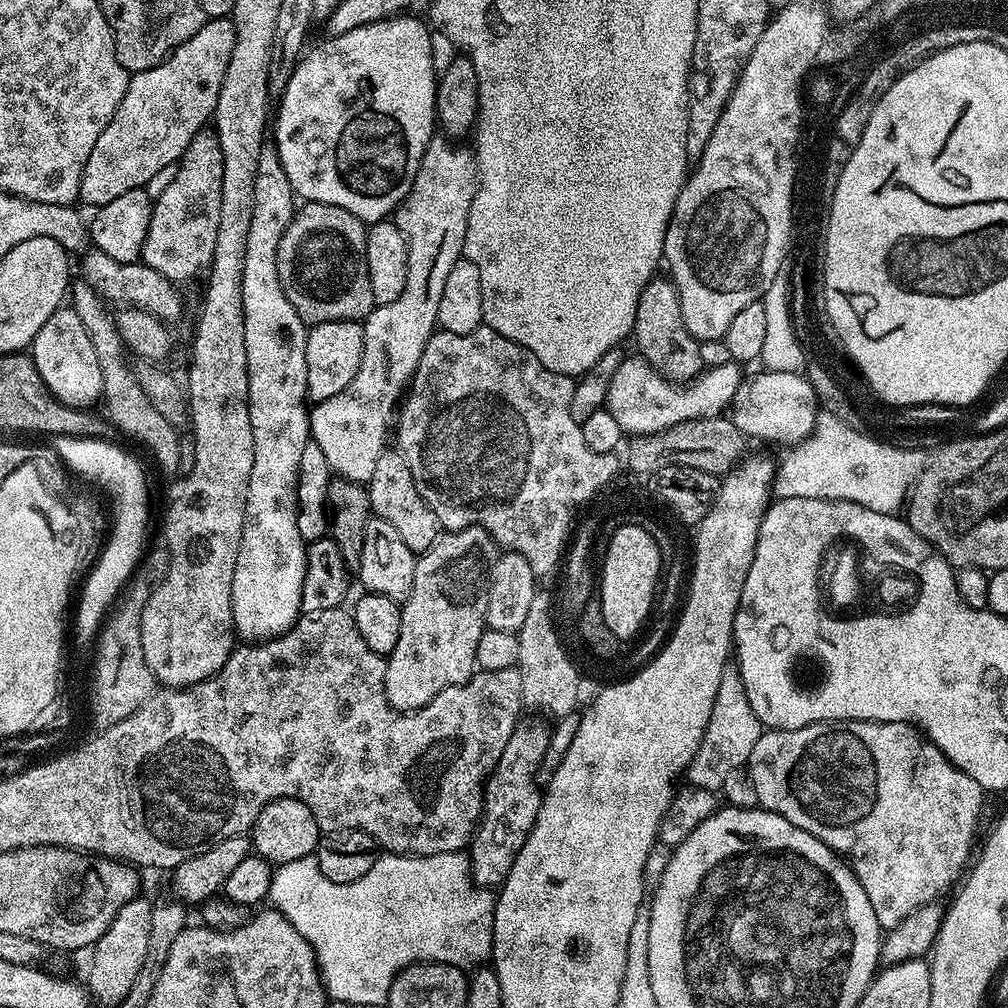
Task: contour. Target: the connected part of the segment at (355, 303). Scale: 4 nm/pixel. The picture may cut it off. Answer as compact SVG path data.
M304 202L293 211L290 226L282 234L282 242L278 242L278 282L282 282L282 290L286 298L294 306L294 310L304 319L305 325L321 324L331 320L363 321L370 315L374 302L374 290L370 290L370 274L366 266L366 234L365 221L354 214L342 210L338 206L330 206L322 202Z

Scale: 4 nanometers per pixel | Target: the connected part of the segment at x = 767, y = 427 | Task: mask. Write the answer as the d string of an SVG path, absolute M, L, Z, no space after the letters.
M760 370L748 381L741 379L730 405L730 418L734 426L749 441L765 440L768 444L801 444L808 428L812 428L817 412L816 394L805 377L798 372Z

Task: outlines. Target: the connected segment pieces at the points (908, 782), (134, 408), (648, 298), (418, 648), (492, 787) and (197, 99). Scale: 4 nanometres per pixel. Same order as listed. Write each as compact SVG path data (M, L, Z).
M820 720L798 730L764 730L754 742L754 750L750 750L746 770L758 793L759 807L782 814L786 822L814 834L846 861L862 890L866 890L881 929L897 928L922 906L939 901L939 896L961 879L973 855L972 839L986 799L984 788L970 774L954 767L942 750L913 725Z
M83 278L77 279L70 288L70 307L82 318L82 326L86 326L86 334L90 334L90 343L94 346L94 354L98 358L98 366L102 366L103 411L117 433L125 432L132 440L137 440L164 472L175 473L178 469L178 442L181 433L158 414L154 402L146 398L146 390L138 382L133 365L126 355L124 339L116 329L115 315L109 305L102 299Z
M653 278L638 298L638 310L634 314L631 339L636 340L635 351L668 380L687 382L699 376L704 363L700 353L700 341L695 340L682 322L682 306L678 290L671 279Z
M471 524L457 532L445 531L434 542L434 546L430 546L430 550L417 555L414 586L402 601L400 609L402 631L398 634L398 646L394 646L384 666L384 693L390 706L397 712L414 712L426 706L438 698L442 690L464 684L477 671L478 638L482 638L486 627L488 577L492 575L492 563L497 555L496 541L479 524Z
M527 722L517 724L514 734L510 734L510 742L506 742L506 750L502 750L502 758L498 758L494 770L488 775L488 781L484 784L484 809L480 815L480 823L476 826L476 833L472 835L470 851L467 853L472 881L478 888L499 889L510 874L510 866L514 866L514 858L518 858L518 850L522 850L530 830L534 830L542 799L542 784L538 773L542 754L546 754L549 731L549 725Z
M228 18L205 19L202 30L194 34L194 38L186 38L182 46L178 46L168 59L150 70L133 72L129 75L126 94L122 102L118 102L118 110L114 110L114 118L98 134L98 142L94 142L94 150L90 150L90 158L86 162L86 170L80 183L79 203L92 204L93 209L101 208L106 202L114 202L126 190L144 188L162 170L162 166L170 166L179 161L180 155L190 146L190 142L198 133L205 131L204 124L216 115L218 90L222 90L222 78L226 78L226 66L230 66L230 54L234 54L236 31Z

